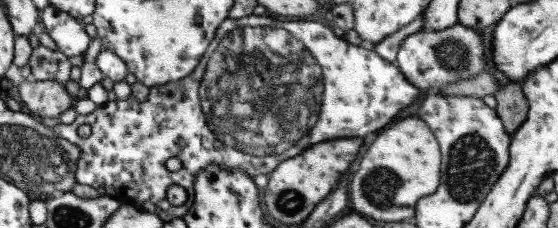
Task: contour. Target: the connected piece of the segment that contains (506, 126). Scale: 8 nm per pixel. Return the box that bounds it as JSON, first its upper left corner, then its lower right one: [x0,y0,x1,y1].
[493,81,528,134]

